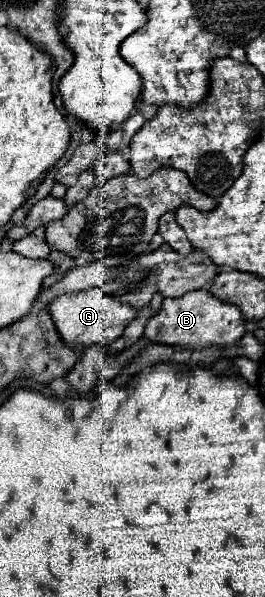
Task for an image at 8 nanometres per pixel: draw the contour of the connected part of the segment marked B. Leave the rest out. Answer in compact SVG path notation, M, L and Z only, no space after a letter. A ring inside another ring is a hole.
M195 290L181 298L165 298L161 310L147 322L145 336L159 344L179 344L179 346L227 346L237 342L245 334L245 320L241 312L231 302L221 302L213 298L207 290Z

